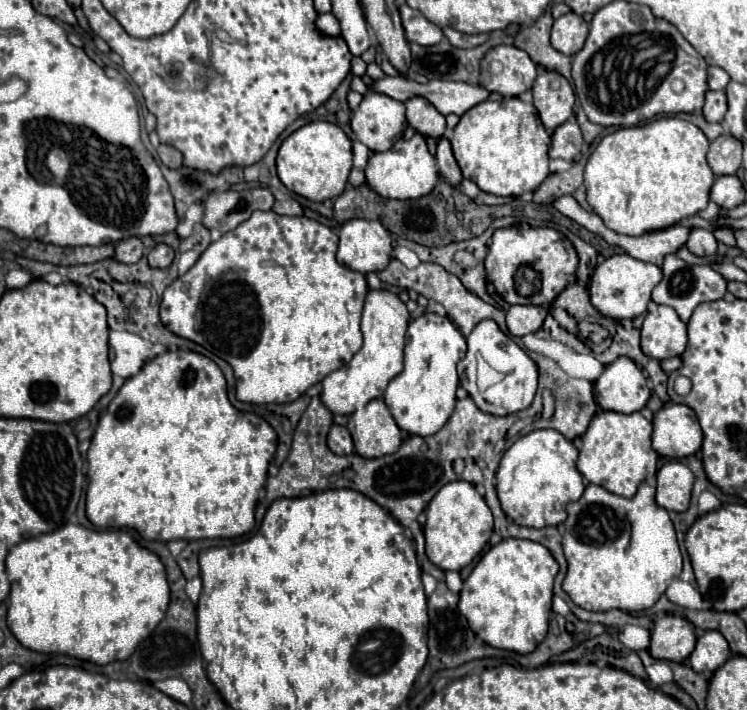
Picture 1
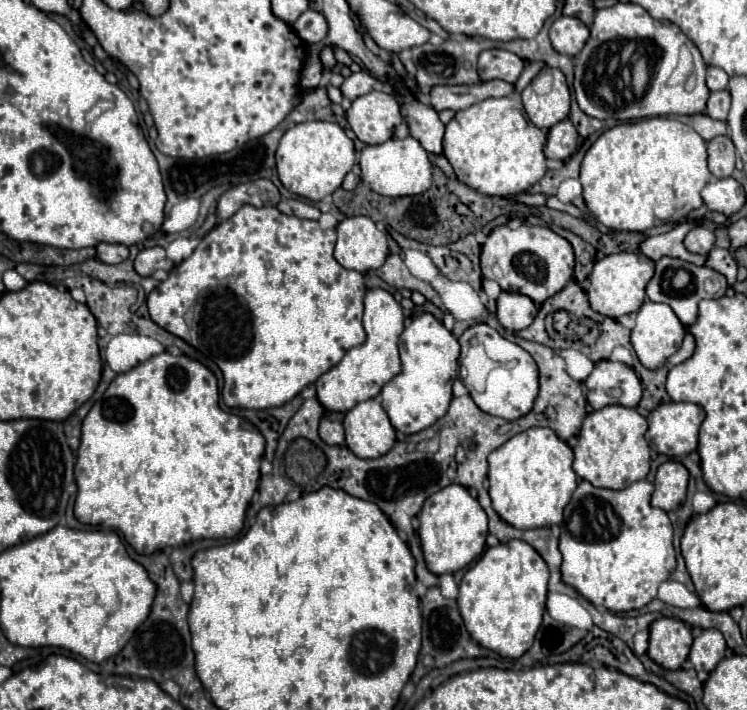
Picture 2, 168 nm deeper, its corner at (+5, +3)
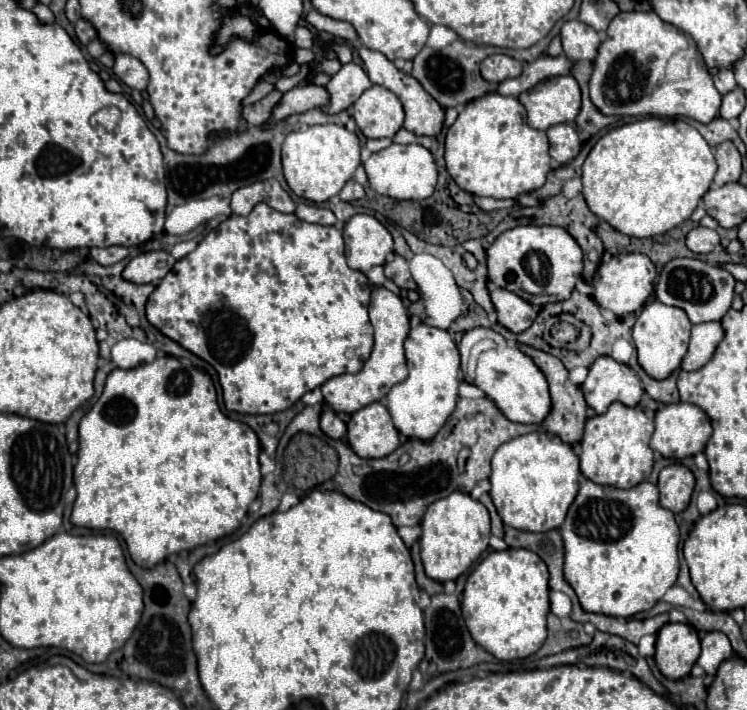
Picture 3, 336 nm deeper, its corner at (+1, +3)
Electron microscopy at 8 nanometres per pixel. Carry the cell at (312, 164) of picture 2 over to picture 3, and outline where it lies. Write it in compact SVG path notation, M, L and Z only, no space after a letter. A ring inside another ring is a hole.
M338 124L304 126L290 132L282 144L284 178L293 194L310 202L326 202L336 196L360 166L360 140Z

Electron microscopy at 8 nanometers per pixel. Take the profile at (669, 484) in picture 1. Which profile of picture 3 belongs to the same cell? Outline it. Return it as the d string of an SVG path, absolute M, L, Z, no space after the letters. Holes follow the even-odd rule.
M670 464L660 472L658 490L662 508L682 512L686 510L694 490L694 474L682 464Z

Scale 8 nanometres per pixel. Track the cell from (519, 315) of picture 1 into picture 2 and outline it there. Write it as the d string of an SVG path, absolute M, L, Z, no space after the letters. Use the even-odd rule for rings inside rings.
M502 292L496 302L498 302L498 310L496 310L498 322L504 328L514 330L514 332L528 328L534 322L536 314L538 314L536 304L530 298L522 296L522 294Z

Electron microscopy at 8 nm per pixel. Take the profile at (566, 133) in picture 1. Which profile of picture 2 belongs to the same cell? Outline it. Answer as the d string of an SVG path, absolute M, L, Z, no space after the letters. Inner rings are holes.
M566 118L548 130L548 142L544 146L544 154L546 158L566 160L576 152L576 146L578 146L578 132L574 124Z

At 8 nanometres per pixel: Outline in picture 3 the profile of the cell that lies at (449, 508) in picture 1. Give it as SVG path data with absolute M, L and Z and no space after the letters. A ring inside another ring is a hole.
M452 492L446 498L436 500L428 506L422 518L422 536L420 536L420 556L424 572L436 582L456 580L464 574L486 550L490 540L490 516L484 504L470 498L464 492Z

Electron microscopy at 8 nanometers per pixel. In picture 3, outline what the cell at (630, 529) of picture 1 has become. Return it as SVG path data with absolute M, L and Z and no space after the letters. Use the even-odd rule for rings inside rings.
M584 480L580 492L568 516L562 524L564 538L564 578L574 588L584 612L604 616L634 616L650 610L678 578L678 542L680 530L674 514L658 506L658 488L650 482L642 482L630 490L614 486L600 486L592 480Z

